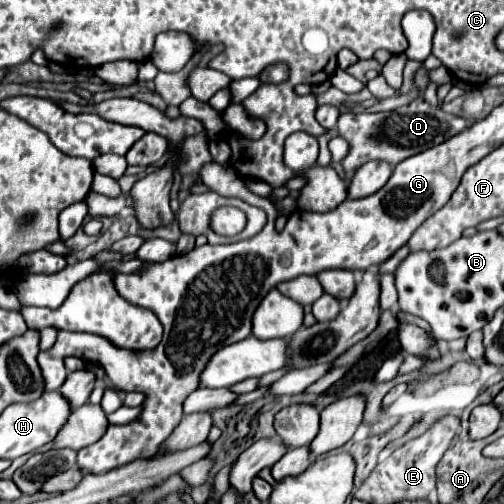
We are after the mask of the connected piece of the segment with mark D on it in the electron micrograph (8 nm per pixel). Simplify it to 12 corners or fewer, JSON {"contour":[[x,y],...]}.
{"contour":[[424,98],[394,112],[342,114],[340,164],[390,166],[462,132]]}

